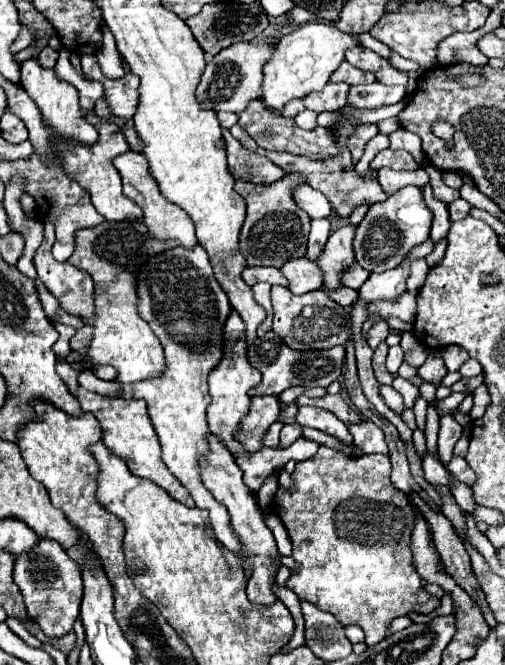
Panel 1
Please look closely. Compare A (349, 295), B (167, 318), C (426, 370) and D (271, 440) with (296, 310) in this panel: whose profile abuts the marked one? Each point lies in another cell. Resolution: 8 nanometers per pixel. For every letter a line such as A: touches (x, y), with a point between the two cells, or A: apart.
A: touches (337, 302)
B: apart
C: apart
D: apart

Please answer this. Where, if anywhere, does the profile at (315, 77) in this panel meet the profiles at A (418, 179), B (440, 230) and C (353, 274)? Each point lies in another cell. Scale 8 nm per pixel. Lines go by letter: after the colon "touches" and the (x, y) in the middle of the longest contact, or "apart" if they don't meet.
A: apart
B: apart
C: apart

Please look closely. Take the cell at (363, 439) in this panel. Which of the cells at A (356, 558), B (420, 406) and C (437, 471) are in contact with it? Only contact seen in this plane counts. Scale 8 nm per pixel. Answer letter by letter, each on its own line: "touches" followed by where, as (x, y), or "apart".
A: touches (376, 453)
B: apart
C: apart

